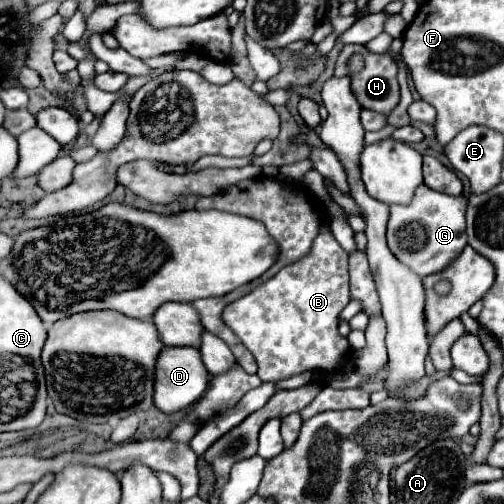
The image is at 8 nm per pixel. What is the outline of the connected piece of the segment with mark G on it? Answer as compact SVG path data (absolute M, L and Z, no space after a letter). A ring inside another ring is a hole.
M419 185L409 205L389 207L387 245L391 253L395 253L395 257L407 267L411 267L419 277L443 271L467 245L465 209L467 209L467 199L463 195L453 197L447 193L439 193L427 185Z

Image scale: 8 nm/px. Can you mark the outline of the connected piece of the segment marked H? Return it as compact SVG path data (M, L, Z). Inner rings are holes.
M345 45L345 49L339 53L339 59L337 59L337 65L335 65L335 75L337 77L345 77L345 75L351 77L351 89L353 89L359 105L365 107L365 109L389 115L397 107L397 103L401 99L399 83L397 83L397 63L393 61L391 55L369 53L363 45ZM353 55L361 55L363 57L363 69L359 73L351 73L349 71L349 59Z

